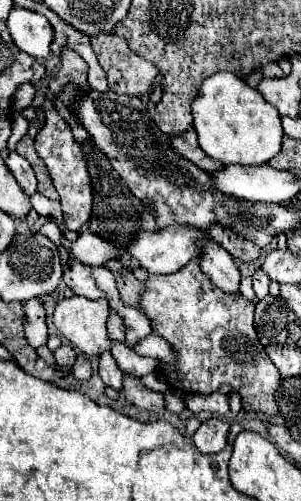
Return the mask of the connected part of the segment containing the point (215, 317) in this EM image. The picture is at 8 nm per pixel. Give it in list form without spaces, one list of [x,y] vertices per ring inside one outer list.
[[[198,258],[166,276],[148,276],[140,296],[140,308],[150,318],[154,334],[164,338],[176,352],[176,364],[158,364],[156,374],[184,394],[212,394],[222,384],[234,386],[242,396],[244,412],[278,416],[276,396],[282,376],[268,358],[254,330],[255,303],[242,294],[224,294],[200,270]]]

